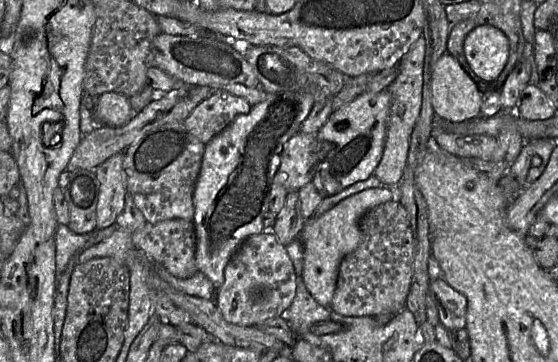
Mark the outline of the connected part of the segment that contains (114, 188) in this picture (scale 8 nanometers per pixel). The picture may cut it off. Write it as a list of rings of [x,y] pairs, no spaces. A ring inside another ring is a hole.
[[[119,152],[95,168],[100,184],[96,208],[97,229],[115,224],[117,216],[124,207],[127,175],[123,167],[123,159],[123,152]]]

